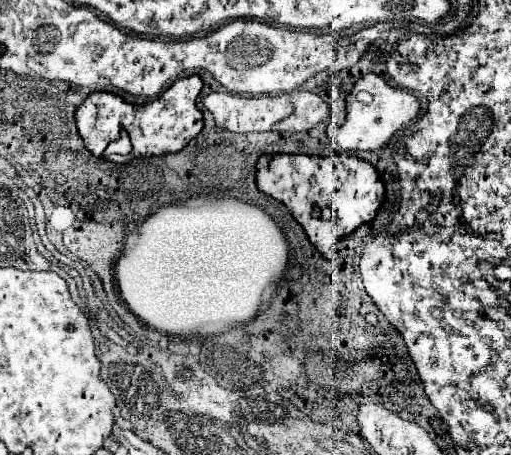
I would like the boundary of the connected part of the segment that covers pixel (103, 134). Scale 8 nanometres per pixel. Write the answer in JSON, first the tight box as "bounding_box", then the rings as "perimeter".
{"bounding_box":[75,75,203,163],"perimeter":[[[199,75],[177,79],[167,91],[163,91],[161,97],[155,97],[149,103],[133,105],[121,99],[115,93],[97,91],[91,93],[83,105],[75,111],[75,121],[79,135],[85,141],[85,147],[101,157],[111,141],[117,141],[121,137],[121,131],[125,129],[129,133],[133,151],[123,157],[123,163],[131,161],[133,157],[151,157],[151,155],[163,155],[163,153],[177,153],[181,151],[201,129],[203,129],[203,113],[197,109],[197,95],[203,89],[203,79]]]}

